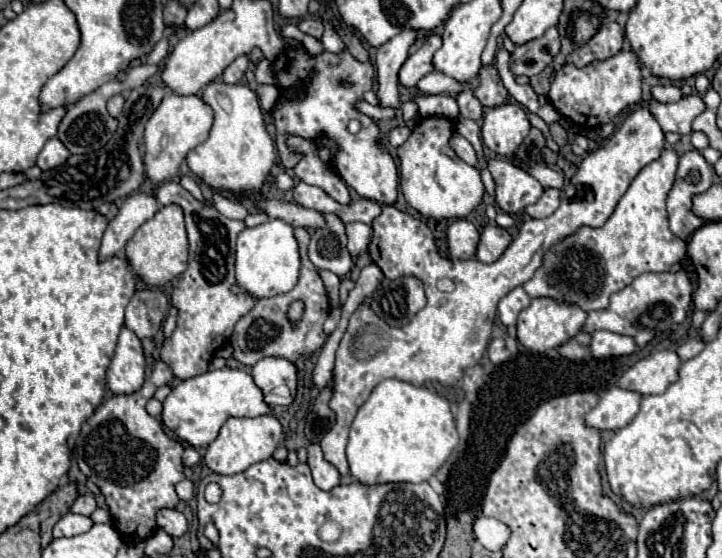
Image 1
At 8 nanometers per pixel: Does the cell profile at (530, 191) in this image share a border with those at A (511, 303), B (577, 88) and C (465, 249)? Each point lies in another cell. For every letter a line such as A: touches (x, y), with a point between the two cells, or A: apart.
A: apart
B: apart
C: apart

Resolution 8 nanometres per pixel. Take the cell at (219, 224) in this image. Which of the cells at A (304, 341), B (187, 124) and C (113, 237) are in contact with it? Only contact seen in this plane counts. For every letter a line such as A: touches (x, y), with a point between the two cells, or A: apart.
A: touches (239, 319)
B: touches (164, 182)
C: touches (156, 200)

